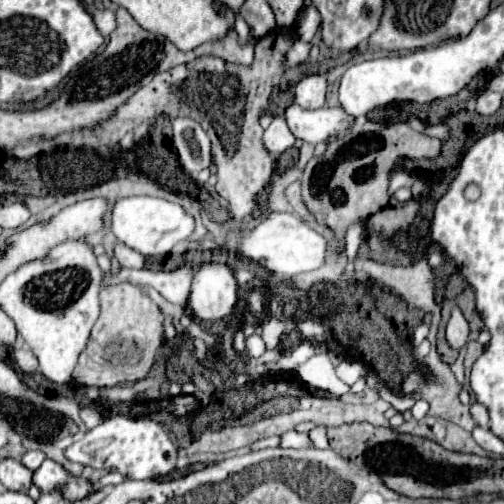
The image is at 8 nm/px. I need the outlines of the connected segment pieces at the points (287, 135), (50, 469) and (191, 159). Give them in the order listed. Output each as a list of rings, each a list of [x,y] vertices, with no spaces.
[[[274,117],[270,127],[264,131],[264,147],[276,155],[284,153],[286,149],[290,149],[294,145],[296,137],[292,135],[292,131],[286,125],[284,117]]]
[[[46,459],[40,469],[34,471],[32,477],[34,485],[40,487],[42,493],[50,493],[50,491],[62,491],[64,499],[68,503],[74,503],[78,499],[84,499],[88,495],[92,495],[96,491],[94,483],[84,479],[84,477],[76,477],[70,471],[66,471],[60,463]]]
[[[176,119],[174,121],[174,147],[178,151],[178,159],[188,175],[194,175],[212,165],[210,161],[210,139],[200,127],[200,123],[192,119]]]

